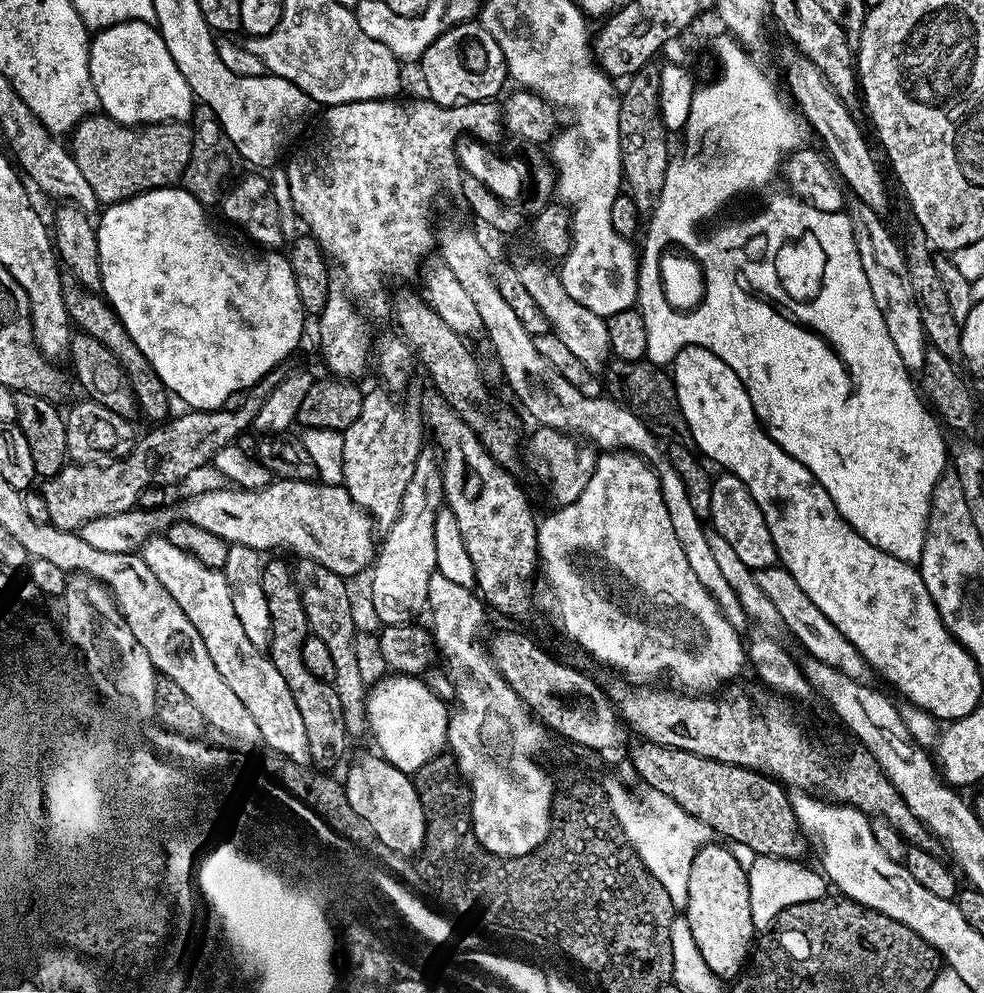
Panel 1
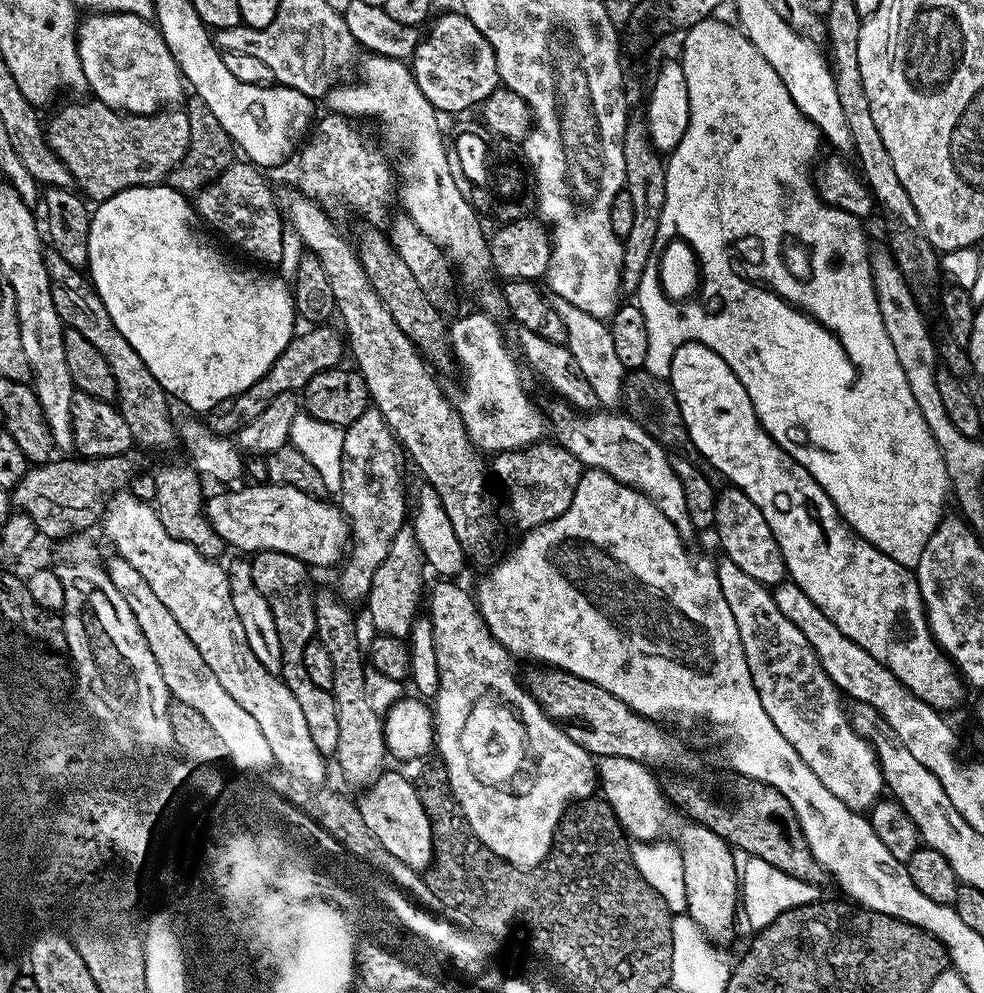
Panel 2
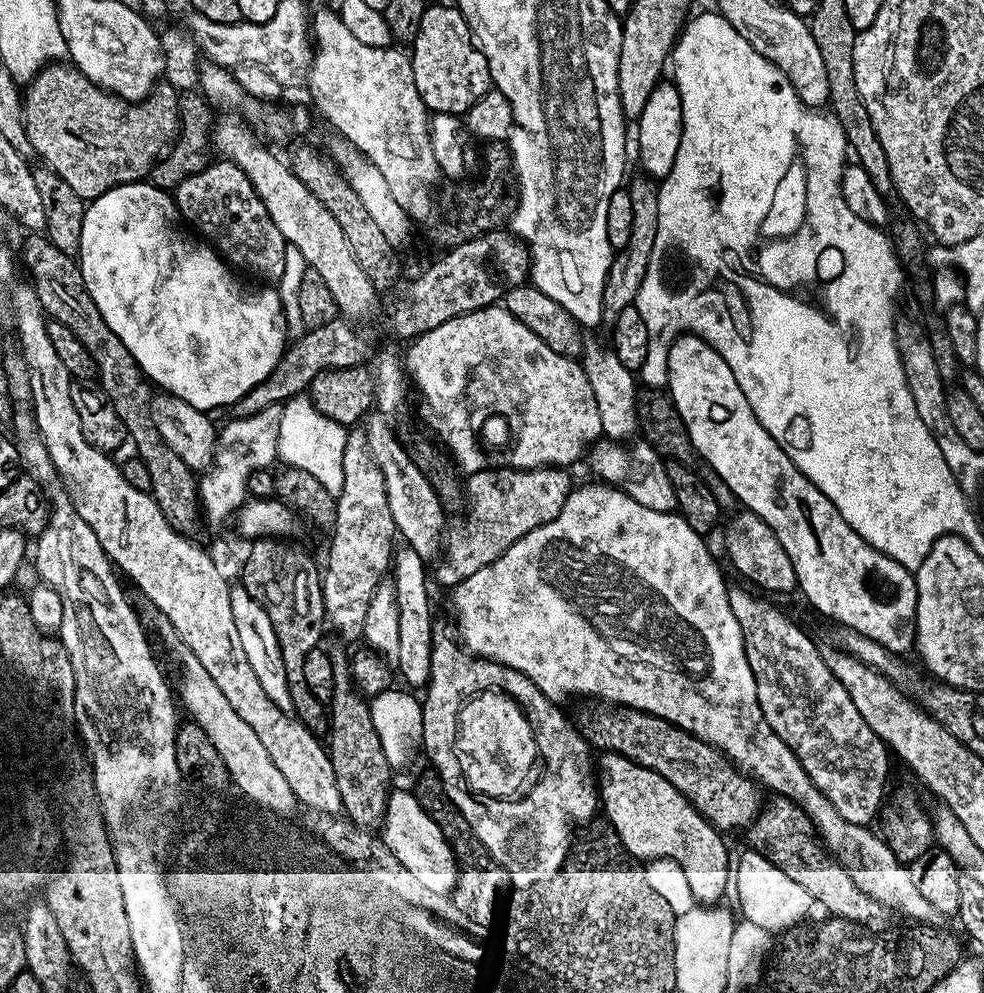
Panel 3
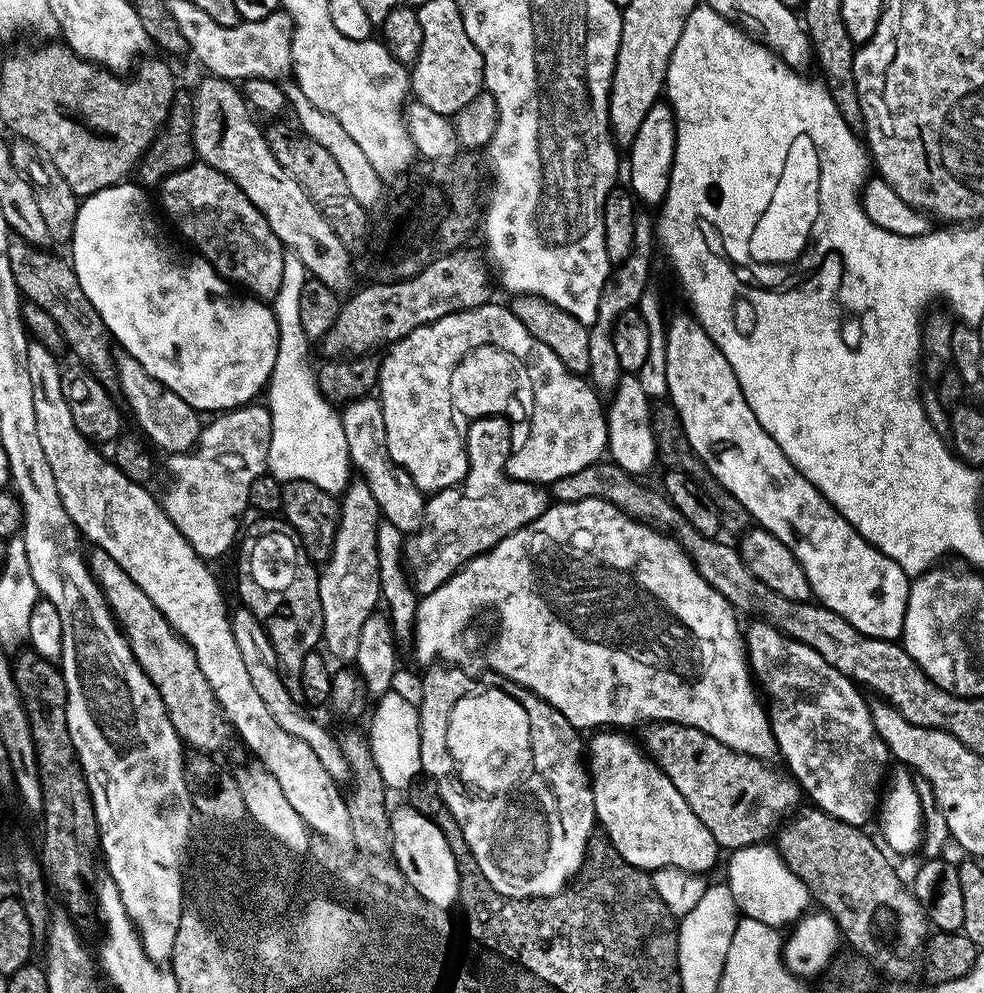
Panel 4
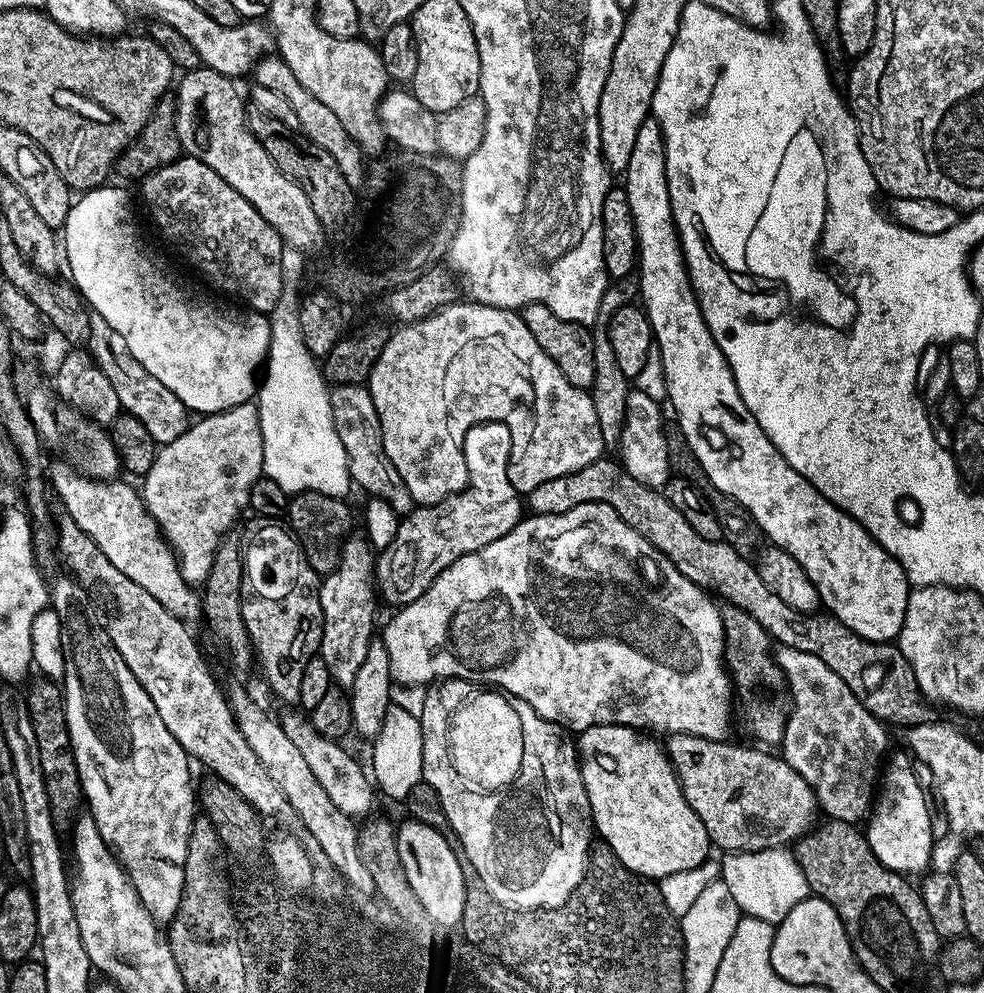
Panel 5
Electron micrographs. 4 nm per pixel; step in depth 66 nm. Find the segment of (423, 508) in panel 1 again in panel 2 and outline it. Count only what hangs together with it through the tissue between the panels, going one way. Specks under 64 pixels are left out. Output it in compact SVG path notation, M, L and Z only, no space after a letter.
M405 526L394 538L390 554L386 554L382 566L378 566L366 597L368 616L372 619L377 633L401 638L409 635L409 628L418 612L416 602L420 598L420 566L422 568L420 543L417 542L416 533L411 527Z

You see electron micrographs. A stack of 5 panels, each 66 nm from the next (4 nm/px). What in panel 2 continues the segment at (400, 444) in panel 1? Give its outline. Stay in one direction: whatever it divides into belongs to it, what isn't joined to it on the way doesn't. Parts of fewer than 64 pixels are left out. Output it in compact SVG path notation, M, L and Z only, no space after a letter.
M375 406L368 407L357 421L344 428L338 504L350 525L350 554L345 555L339 565L340 577L335 587L345 601L363 601L367 597L378 566L382 566L394 538L405 527L400 456L402 460L402 449L396 436Z

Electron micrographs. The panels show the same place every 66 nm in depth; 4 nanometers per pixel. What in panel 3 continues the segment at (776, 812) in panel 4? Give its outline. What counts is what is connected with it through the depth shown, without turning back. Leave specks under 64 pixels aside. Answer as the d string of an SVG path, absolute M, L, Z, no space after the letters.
M619 706L596 707L600 708L592 708L578 719L580 734L593 749L617 752L627 760L662 774L662 778L666 778L666 782L682 793L721 833L729 834L735 828L747 829L759 817L761 785L748 773L740 771L714 745L649 712Z

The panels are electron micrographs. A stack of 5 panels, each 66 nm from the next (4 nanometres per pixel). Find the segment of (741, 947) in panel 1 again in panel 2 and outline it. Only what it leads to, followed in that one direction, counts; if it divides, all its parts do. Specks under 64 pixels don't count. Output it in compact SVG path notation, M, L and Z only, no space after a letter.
M684 822L681 826L678 847L682 854L684 881L688 891L687 915L691 916L694 922L698 922L703 935L720 942L723 936L731 934L732 923L736 920L736 910L738 914L738 905L741 903L741 873L738 871L738 862L736 866L737 857L734 855L734 849L718 834L714 834L714 830L695 822Z

